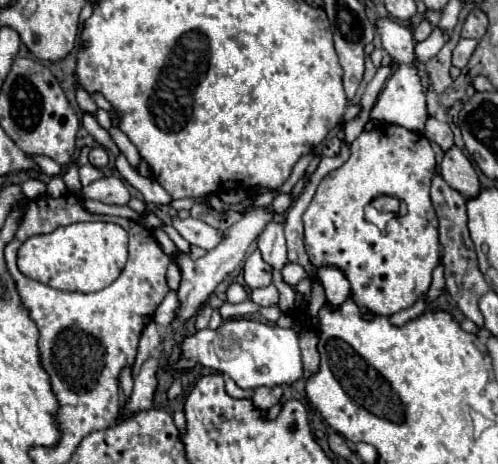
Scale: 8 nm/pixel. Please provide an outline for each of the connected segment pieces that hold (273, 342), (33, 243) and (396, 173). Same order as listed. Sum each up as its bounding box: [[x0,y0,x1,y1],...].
[[174,319,302,389],[18,223,128,293],[302,125,440,317]]

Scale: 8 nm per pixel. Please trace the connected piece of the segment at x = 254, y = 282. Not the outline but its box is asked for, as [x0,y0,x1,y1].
[244,249,272,289]

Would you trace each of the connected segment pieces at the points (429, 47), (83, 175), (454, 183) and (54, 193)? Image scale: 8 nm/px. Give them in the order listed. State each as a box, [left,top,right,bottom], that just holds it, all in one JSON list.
[[416,29,444,61],[80,163,104,187],[440,145,480,199],[46,177,68,199]]

